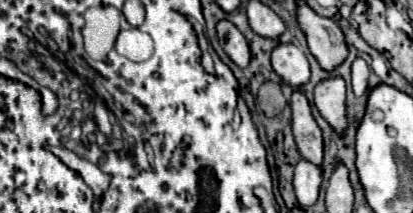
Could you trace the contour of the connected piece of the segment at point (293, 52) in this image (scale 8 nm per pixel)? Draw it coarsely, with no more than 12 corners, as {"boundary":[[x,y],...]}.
{"boundary":[[279,44],[271,64],[297,90],[309,82],[309,62],[295,44]]}

